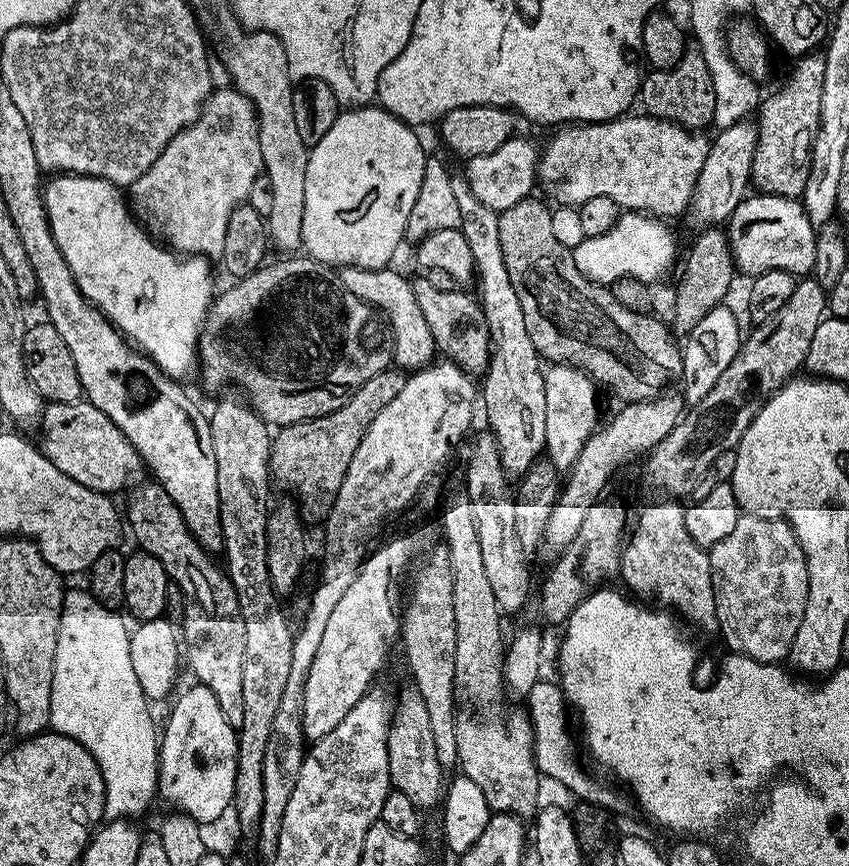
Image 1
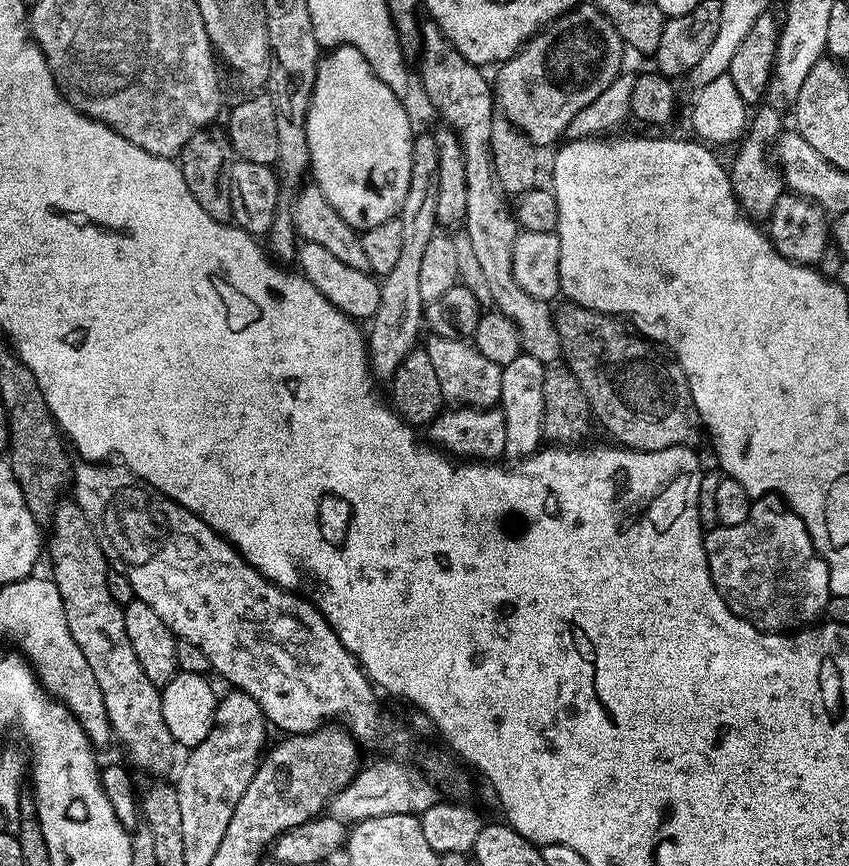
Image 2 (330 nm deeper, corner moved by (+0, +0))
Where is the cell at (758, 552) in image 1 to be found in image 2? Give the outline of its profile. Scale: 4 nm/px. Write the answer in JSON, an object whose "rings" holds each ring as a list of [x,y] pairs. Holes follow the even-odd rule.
{"rings":[[[771,495],[753,499],[752,509],[750,510],[750,515],[746,517],[746,522],[740,523],[739,526],[719,526],[704,533],[704,549],[706,550],[706,562],[710,570],[710,578],[714,582],[718,594],[724,599],[726,606],[735,616],[742,618],[746,622],[750,622],[759,632],[791,634],[797,630],[803,630],[809,626],[815,625],[817,621],[825,615],[828,607],[828,598],[832,595],[828,563],[826,563],[823,556],[817,552],[814,542],[810,538],[810,534],[802,522],[802,518],[798,518],[798,514],[794,514],[791,508],[784,503],[783,499],[773,498]]]}

